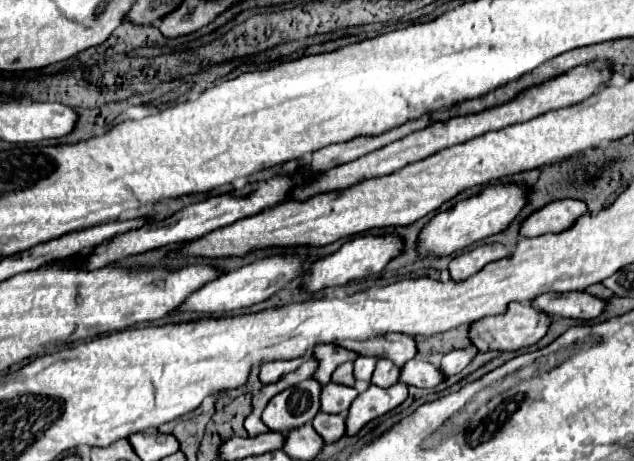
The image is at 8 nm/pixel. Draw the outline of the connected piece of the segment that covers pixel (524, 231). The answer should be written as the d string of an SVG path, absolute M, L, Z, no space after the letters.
M556 200L542 210L528 216L520 228L522 236L558 234L574 226L574 222L588 212L588 206L580 200Z

